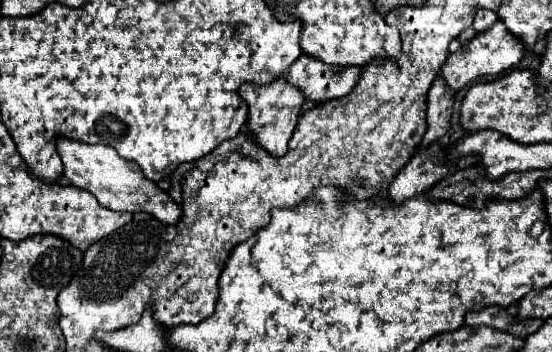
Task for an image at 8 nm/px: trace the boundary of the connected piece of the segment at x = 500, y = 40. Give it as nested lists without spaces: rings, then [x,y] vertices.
[[[496,20],[490,30],[478,32],[470,42],[462,44],[462,48],[458,52],[448,56],[446,64],[442,66],[442,76],[448,82],[448,86],[452,86],[454,90],[460,90],[466,84],[474,82],[476,78],[480,78],[480,76],[502,74],[502,72],[510,70],[512,66],[516,66],[524,58],[524,54],[526,54],[524,50],[526,48],[524,48],[522,40],[516,38],[514,34],[510,34],[502,20]]]

